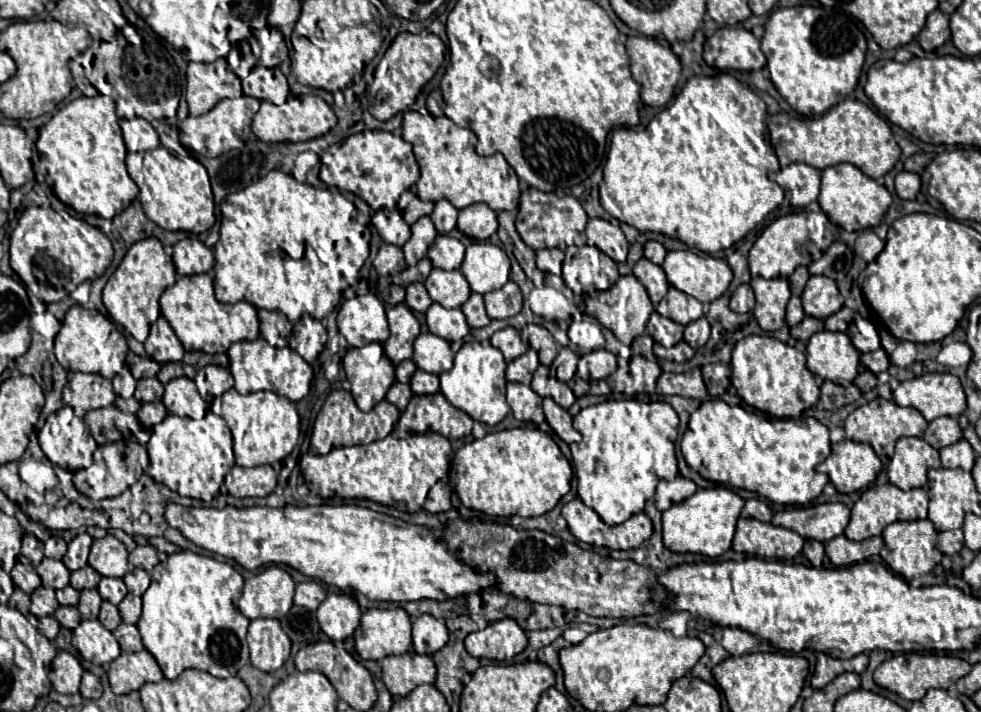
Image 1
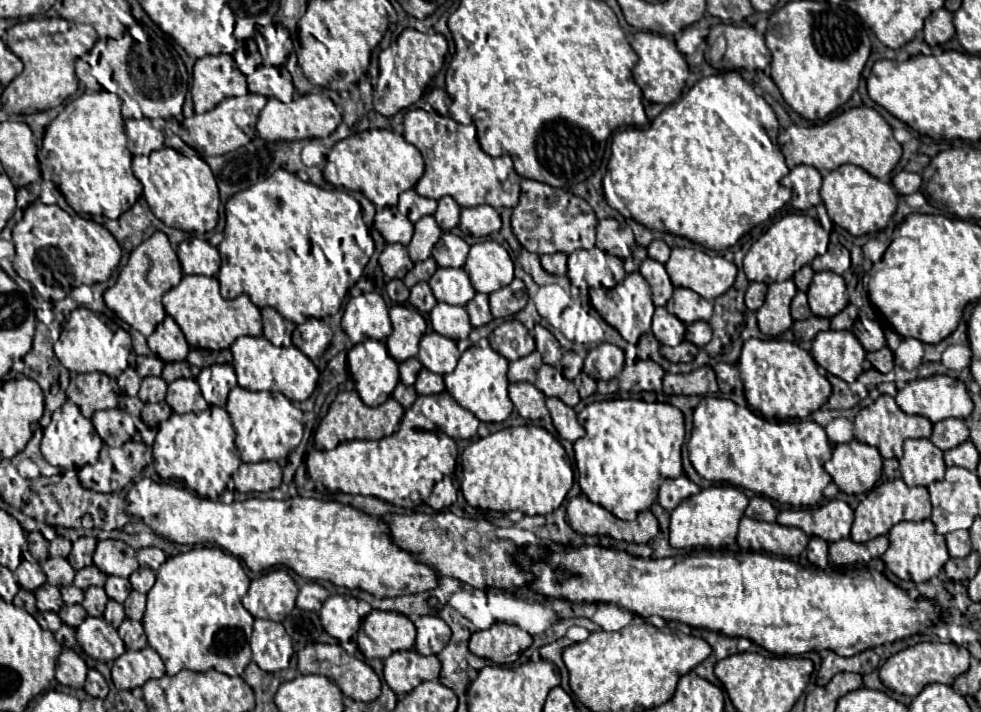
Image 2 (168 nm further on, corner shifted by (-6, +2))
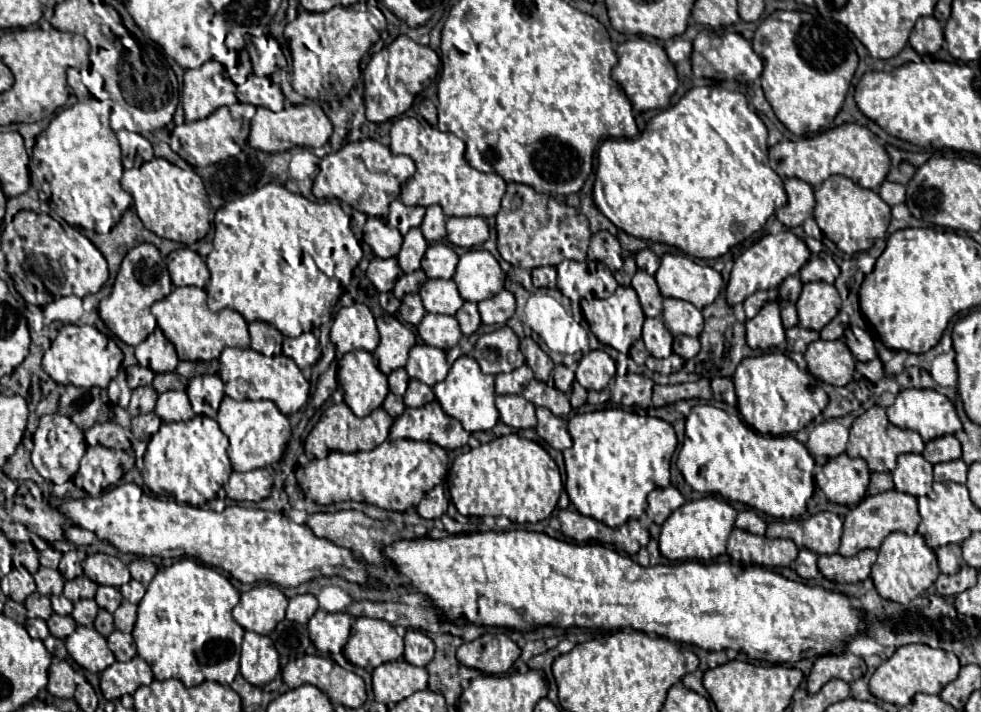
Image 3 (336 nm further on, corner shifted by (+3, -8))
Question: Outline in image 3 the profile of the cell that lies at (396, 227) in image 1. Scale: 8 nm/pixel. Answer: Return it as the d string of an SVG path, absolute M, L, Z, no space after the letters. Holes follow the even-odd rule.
M369 216L363 228L363 242L371 246L377 258L389 258L397 256L397 252L401 250L403 236L395 228L389 228L383 218Z

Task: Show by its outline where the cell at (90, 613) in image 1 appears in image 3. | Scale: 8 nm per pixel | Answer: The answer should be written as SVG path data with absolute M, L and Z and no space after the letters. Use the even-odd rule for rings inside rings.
M79 600L79 602L75 602L71 616L81 626L93 626L97 612L99 612L99 606L97 606L95 600Z

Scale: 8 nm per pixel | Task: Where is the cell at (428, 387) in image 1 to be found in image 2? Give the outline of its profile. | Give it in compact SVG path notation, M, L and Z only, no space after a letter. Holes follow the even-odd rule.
M422 368L414 388L418 394L438 394L438 392L444 392L444 380L440 374L434 374L434 372Z

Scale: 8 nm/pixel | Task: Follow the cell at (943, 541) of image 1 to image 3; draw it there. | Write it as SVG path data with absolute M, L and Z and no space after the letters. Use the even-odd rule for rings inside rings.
M949 544L949 546L941 546L935 550L937 560L939 560L939 568L943 574L957 574L959 568L963 566L963 556L961 556L961 546L957 544Z

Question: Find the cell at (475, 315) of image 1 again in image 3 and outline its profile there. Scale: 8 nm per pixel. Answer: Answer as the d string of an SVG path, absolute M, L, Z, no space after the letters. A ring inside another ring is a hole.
M465 302L465 304L457 310L455 318L457 318L459 324L461 324L461 332L467 334L467 336L473 334L473 332L479 328L479 324L481 324L481 316L479 316L479 310L477 310L477 304L475 304L475 302Z

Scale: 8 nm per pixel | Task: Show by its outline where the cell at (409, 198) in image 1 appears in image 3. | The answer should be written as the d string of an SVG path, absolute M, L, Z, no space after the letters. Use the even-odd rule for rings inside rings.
M395 200L389 206L389 216L387 222L397 228L401 234L407 234L411 228L417 228L423 222L425 208L423 206L405 206L403 202Z

